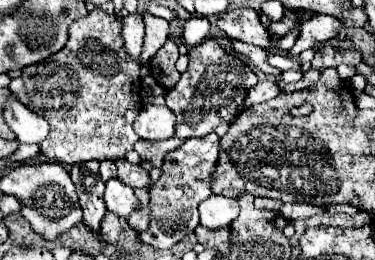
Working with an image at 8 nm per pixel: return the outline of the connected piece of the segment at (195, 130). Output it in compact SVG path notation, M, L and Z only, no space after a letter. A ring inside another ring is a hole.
M214 36L196 44L188 52L188 70L182 72L178 84L166 92L166 106L176 114L176 138L200 138L214 132L222 122L234 118L246 108L244 94L256 86L258 76L234 54L226 52Z

